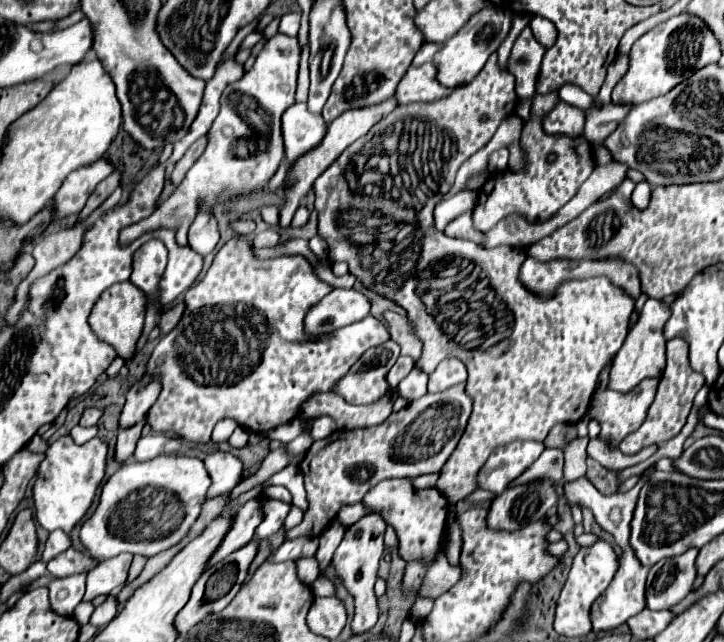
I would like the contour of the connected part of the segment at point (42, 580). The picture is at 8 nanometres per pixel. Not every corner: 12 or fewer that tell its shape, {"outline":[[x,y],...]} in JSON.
{"outline":[[86,574],[62,580],[42,576],[32,588],[46,586],[50,608],[72,616],[84,596]]}

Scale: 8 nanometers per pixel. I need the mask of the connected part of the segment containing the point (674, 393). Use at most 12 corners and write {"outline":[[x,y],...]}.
{"outline":[[668,340],[666,368],[644,424],[618,446],[638,454],[686,424],[704,376],[688,344]]}

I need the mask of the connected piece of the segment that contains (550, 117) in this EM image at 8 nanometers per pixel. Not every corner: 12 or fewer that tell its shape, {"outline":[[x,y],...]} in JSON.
{"outline":[[562,100],[542,118],[550,136],[580,136],[584,110]]}

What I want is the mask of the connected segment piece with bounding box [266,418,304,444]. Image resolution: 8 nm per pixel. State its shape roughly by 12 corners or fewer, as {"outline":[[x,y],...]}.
{"outline":[[302,420],[270,430],[270,440],[292,442],[304,430]]}

